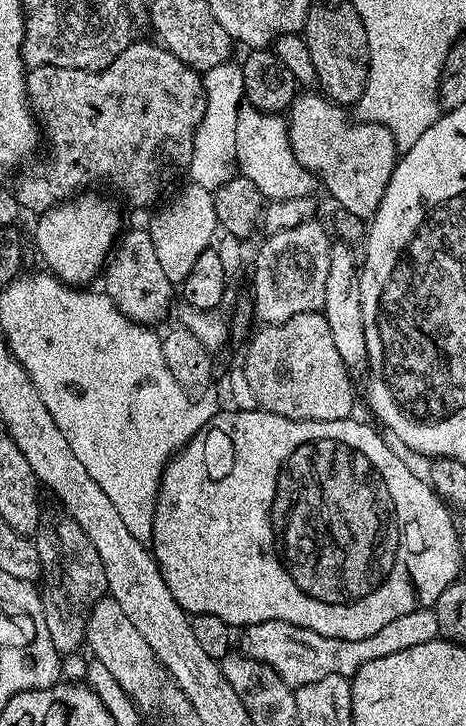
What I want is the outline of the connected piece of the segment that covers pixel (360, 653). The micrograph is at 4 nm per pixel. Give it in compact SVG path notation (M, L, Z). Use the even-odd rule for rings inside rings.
M422 607L410 610L410 614L402 614L402 618L394 618L394 622L382 626L378 634L357 640L326 638L322 634L314 634L314 630L281 620L249 624L243 632L243 651L259 664L270 666L286 683L293 686L318 682L331 676L350 678L362 670L366 662L374 662L374 658L386 658L386 654L398 654L402 650L410 650L410 646L422 646L422 642L430 642L440 636L435 611Z

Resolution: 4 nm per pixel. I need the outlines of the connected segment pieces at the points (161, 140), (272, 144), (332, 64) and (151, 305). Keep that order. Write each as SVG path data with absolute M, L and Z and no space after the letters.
M139 42L129 44L128 48L122 50L118 54L118 58L114 58L114 62L110 62L110 66L106 66L101 72L74 70L66 66L38 66L27 69L24 81L28 91L28 103L31 104L32 111L38 121L43 143L45 145L48 143L48 153L45 154L44 161L41 164L29 163L14 180L14 185L16 184L14 195L25 213L49 212L50 209L63 204L65 200L71 200L73 196L96 186L99 180L113 180L120 187L121 194L136 208L144 208L147 204L154 203L159 198L160 191L179 172L181 175L187 169L194 150L194 134L206 114L206 106L208 105L208 95L204 93L204 81L201 73L194 71L190 66L186 66L186 62L182 62L173 52L169 52L167 48L156 42L153 44L139 44Z
M247 102L241 104L238 110L236 167L239 175L250 178L250 182L254 182L254 186L268 202L311 196L318 188L316 177L292 156L285 117L260 112Z
M351 3L319 4L309 8L302 29L310 61L314 64L315 83L333 104L355 106L362 98L368 81L366 26L362 26L362 18L358 18L358 10L354 10Z
M143 227L133 232L125 231L119 237L118 243L102 272L103 291L118 306L118 310L128 320L145 326L160 326L172 308L172 291L174 285L166 278L161 263L158 262L157 253L151 235Z

